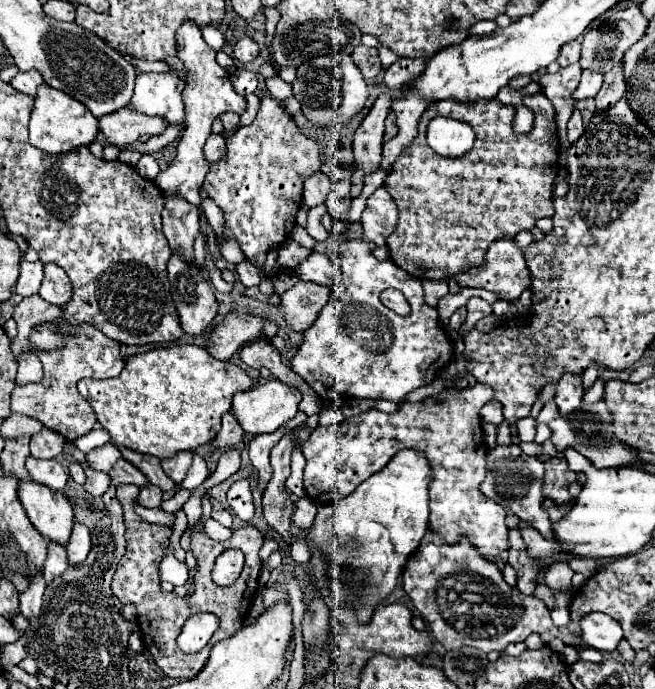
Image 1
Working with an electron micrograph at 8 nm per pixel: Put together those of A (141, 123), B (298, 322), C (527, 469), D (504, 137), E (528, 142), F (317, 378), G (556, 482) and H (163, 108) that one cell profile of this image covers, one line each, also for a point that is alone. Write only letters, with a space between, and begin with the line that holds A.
A
B
C
D E
F
G
H

